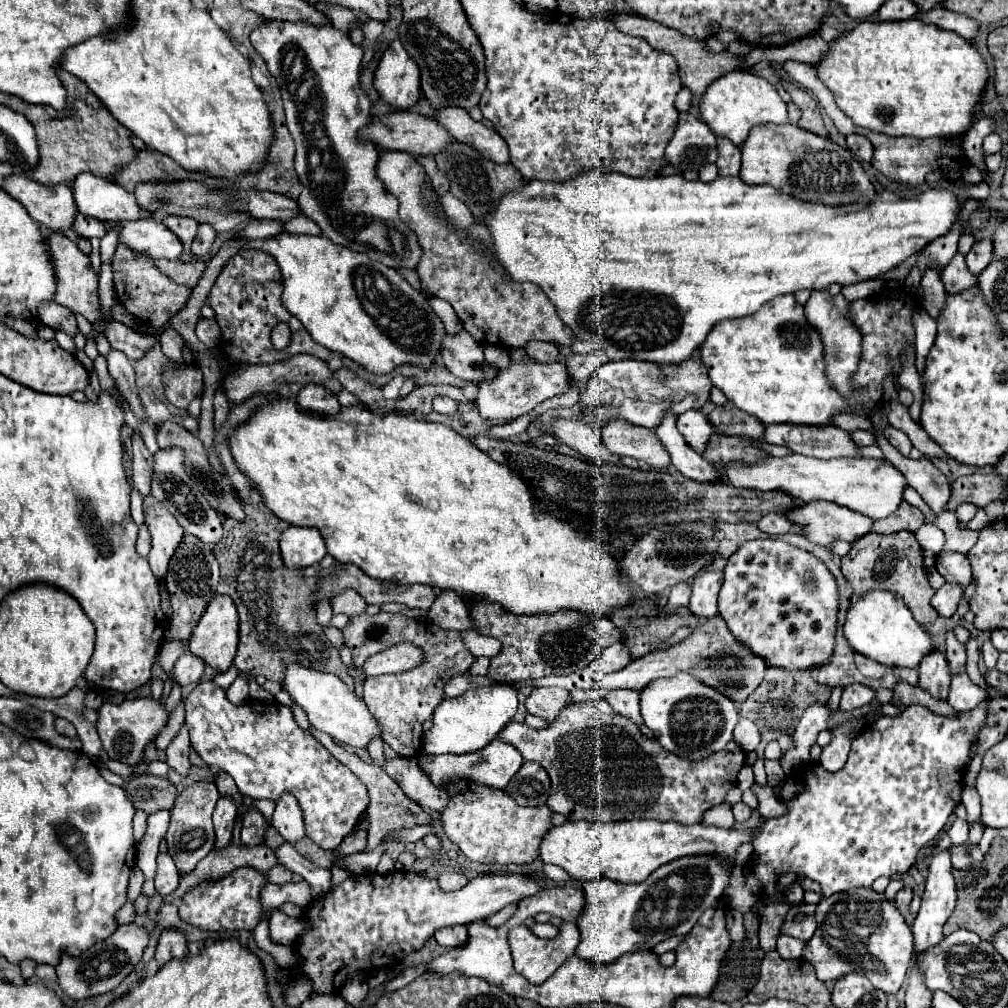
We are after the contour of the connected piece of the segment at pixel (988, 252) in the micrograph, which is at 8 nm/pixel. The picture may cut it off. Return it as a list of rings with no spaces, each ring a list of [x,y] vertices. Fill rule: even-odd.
[[[984,238],[984,240],[978,240],[970,252],[966,254],[966,266],[972,274],[980,274],[988,264],[992,262],[992,240],[990,238]]]

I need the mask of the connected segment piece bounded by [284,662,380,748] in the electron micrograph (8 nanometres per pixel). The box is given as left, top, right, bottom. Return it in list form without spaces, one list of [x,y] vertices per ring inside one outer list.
[[[292,662],[284,666],[284,692],[288,692],[290,700],[306,712],[310,724],[316,730],[326,732],[340,744],[362,748],[362,746],[368,746],[370,738],[380,736],[378,724],[374,716],[368,712],[366,704],[358,700],[356,694],[336,674],[320,672],[320,670],[302,666],[298,662]]]

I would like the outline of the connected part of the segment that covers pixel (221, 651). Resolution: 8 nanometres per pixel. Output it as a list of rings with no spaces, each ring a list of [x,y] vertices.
[[[214,596],[210,606],[204,610],[202,618],[192,630],[190,642],[188,642],[188,652],[194,654],[196,658],[202,658],[206,666],[226,672],[232,666],[234,654],[238,646],[238,614],[234,608],[234,602],[228,596]]]

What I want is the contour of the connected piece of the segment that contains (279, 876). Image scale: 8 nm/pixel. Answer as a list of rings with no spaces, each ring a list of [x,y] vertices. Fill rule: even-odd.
[[[276,864],[274,868],[270,868],[270,870],[266,872],[266,878],[268,878],[270,884],[286,884],[286,882],[292,880],[292,872],[290,872],[288,868]]]

